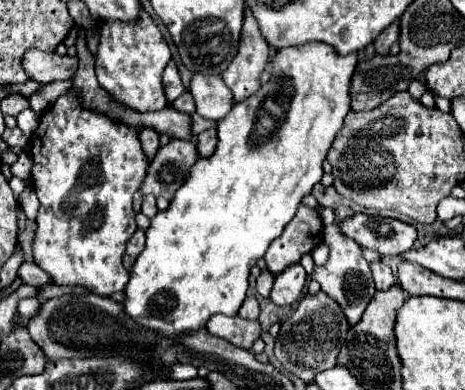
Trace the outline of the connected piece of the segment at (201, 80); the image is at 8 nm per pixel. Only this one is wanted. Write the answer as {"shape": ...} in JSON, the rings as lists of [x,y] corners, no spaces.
{"shape":[[[194,75],[190,93],[196,101],[196,113],[206,119],[220,121],[232,109],[232,93],[220,75]]]}

